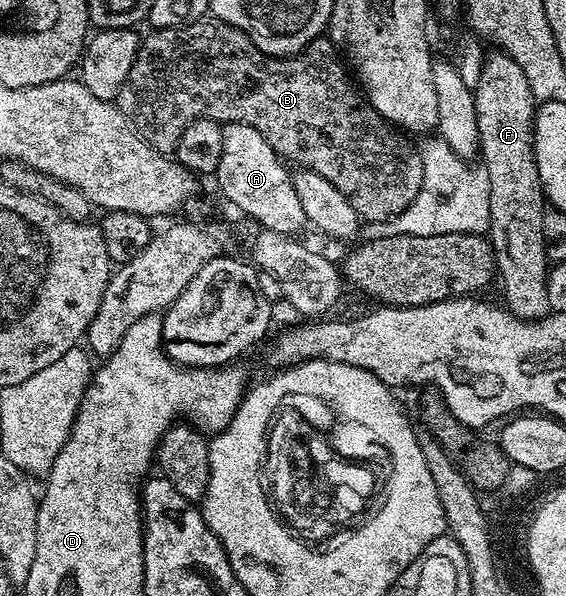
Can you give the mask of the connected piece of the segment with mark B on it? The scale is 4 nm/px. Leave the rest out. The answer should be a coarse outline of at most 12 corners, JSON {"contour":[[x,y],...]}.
{"contour":[[207,16],[154,30],[116,105],[155,152],[243,122],[363,223],[397,218],[419,147],[329,37],[265,54]]}

